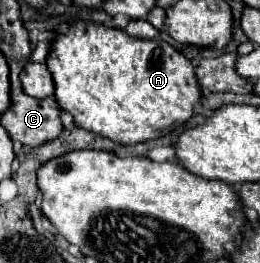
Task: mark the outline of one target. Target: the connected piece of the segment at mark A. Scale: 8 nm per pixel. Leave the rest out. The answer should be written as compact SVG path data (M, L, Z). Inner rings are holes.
M92 21L72 23L68 33L56 35L46 63L56 83L54 97L58 105L74 117L74 123L120 145L154 141L162 137L162 131L180 129L194 115L194 107L202 101L202 91L194 65L172 45L160 39L134 39L122 33L122 29L104 27Z

